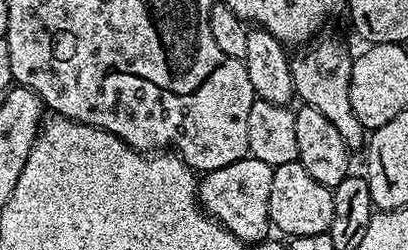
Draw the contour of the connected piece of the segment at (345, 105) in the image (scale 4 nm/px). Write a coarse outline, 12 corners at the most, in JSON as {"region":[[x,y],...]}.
{"region":[[313,39],[291,57],[297,101],[316,108],[361,151],[368,132],[352,112],[352,53]]}

